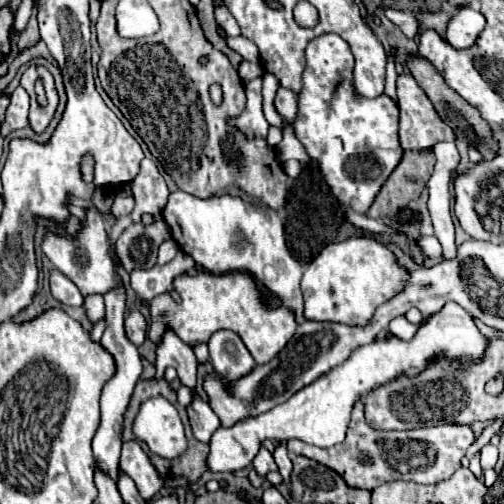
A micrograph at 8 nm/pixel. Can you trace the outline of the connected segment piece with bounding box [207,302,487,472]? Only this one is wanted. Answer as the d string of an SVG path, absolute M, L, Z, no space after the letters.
M451 302L445 304L443 310L431 316L427 324L423 324L417 332L417 336L411 342L403 342L395 336L389 340L379 340L367 346L357 348L347 362L333 368L329 374L323 374L297 394L293 394L287 402L271 408L265 414L239 420L231 428L219 428L209 446L211 452L207 456L207 470L211 472L235 472L251 464L259 448L263 446L263 440L275 438L275 440L303 440L309 444L315 444L319 448L331 448L345 440L349 416L353 404L371 392L373 388L387 384L389 380L395 380L399 374L415 376L425 368L425 362L435 358L449 358L449 360L481 360L485 352L487 338L479 332L479 328L473 324L471 316L459 308L459 304Z

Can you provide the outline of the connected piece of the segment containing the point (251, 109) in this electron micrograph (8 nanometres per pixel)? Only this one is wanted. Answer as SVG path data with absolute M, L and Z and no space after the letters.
M255 78L251 82L245 82L247 106L237 118L227 120L229 126L239 130L249 140L267 138L267 130L269 130L269 122L265 120L263 106L261 106L261 82L263 82L263 78Z

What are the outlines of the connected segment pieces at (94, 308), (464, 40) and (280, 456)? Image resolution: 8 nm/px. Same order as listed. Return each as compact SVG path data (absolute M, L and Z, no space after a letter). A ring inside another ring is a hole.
M99 294L87 296L87 298L85 298L85 310L87 310L87 316L89 316L91 324L97 324L97 322L99 322L99 320L105 316L103 296L99 296Z
M463 6L449 18L445 28L445 40L453 48L463 50L475 44L483 28L485 28L485 16L471 6Z
M281 444L281 446L279 446L275 452L273 452L273 458L275 458L277 466L279 466L279 472L281 472L283 480L289 484L293 464L291 464L291 458L289 458L289 454L287 454L287 450L285 450L285 444Z

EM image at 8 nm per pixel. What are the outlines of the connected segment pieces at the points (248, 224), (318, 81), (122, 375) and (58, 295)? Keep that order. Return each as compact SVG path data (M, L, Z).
M175 190L169 194L169 202L163 208L163 218L171 228L171 236L173 240L181 246L181 250L185 254L189 254L201 268L205 268L211 274L227 274L227 272L251 272L255 276L255 280L265 286L271 294L279 296L281 302L291 308L297 316L297 322L303 322L303 296L301 296L301 276L303 276L303 268L301 264L291 256L291 252L287 250L285 244L285 232L283 232L283 224L279 220L279 214L265 206L265 204L249 204L237 196L211 196L211 198L197 198L189 192L183 190Z
M323 34L309 42L293 128L307 154L317 160L333 194L355 212L365 214L389 174L399 164L403 150L397 144L399 110L395 100L387 94L377 98L355 94L353 64L353 52L341 36Z
M117 282L117 288L107 292L105 296L105 306L107 306L107 328L105 334L101 338L103 350L109 352L115 360L115 374L111 376L111 380L107 380L103 394L101 394L101 424L95 432L93 438L93 454L99 460L99 464L103 466L103 470L117 480L117 470L119 470L119 452L121 452L121 432L123 432L123 416L127 410L127 404L131 400L131 392L135 388L135 384L141 380L141 356L137 352L137 348L125 338L125 330L123 330L123 316L125 316L125 292L123 292L123 284Z
M59 270L51 272L51 294L55 300L67 304L67 306L81 306L83 304L83 296L79 292L79 288L67 278L63 276Z

